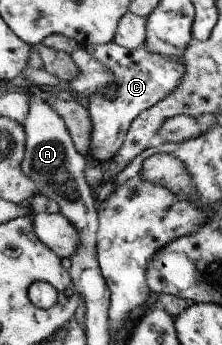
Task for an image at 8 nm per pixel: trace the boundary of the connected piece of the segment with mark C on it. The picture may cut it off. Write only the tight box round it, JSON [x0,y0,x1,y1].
[84,41,185,164]

